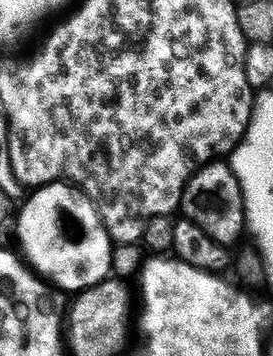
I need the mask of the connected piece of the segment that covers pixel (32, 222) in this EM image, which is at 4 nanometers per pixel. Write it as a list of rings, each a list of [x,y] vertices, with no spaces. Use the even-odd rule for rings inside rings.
[[[65,182],[45,184],[43,188],[31,191],[27,196],[30,197],[18,216],[18,240],[22,243],[21,255],[39,277],[45,278],[55,289],[63,288],[64,291],[70,292],[69,294],[86,292],[92,286],[111,279],[110,267],[114,264],[116,248],[96,206],[81,188]]]

